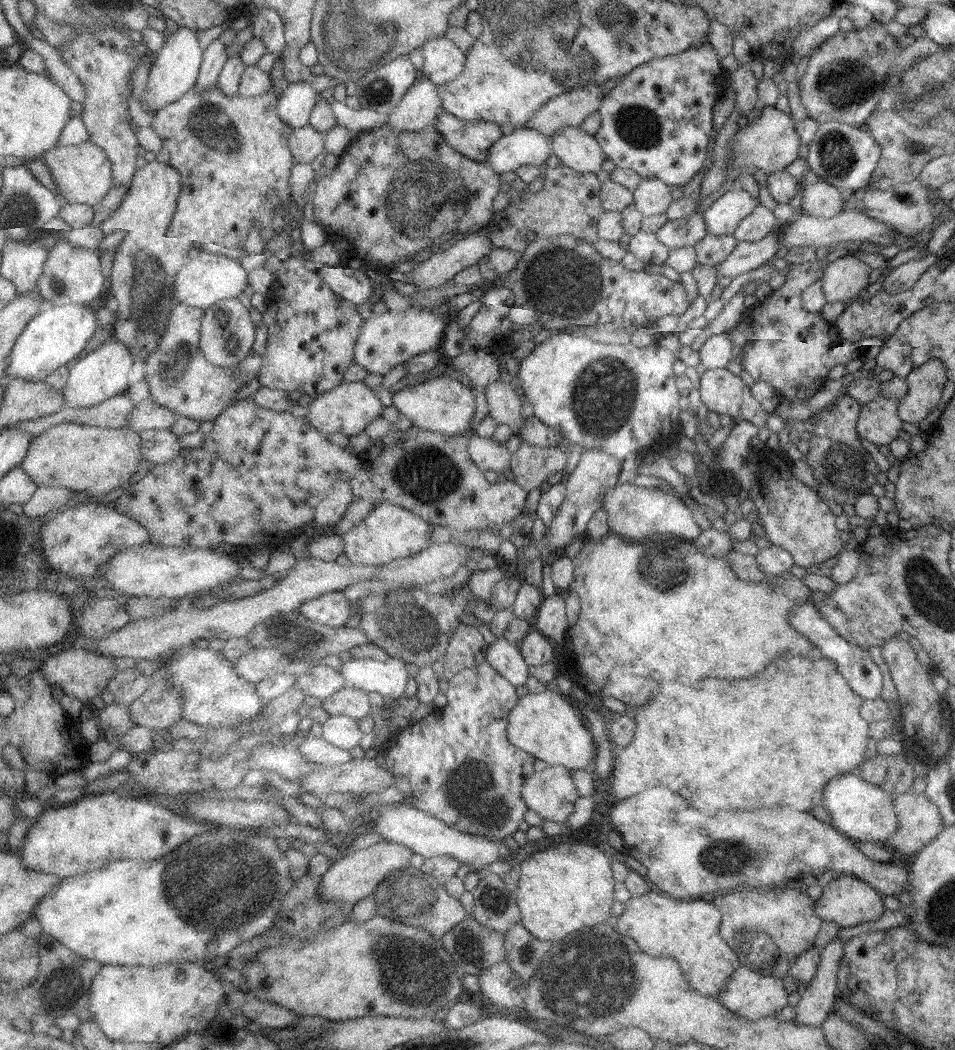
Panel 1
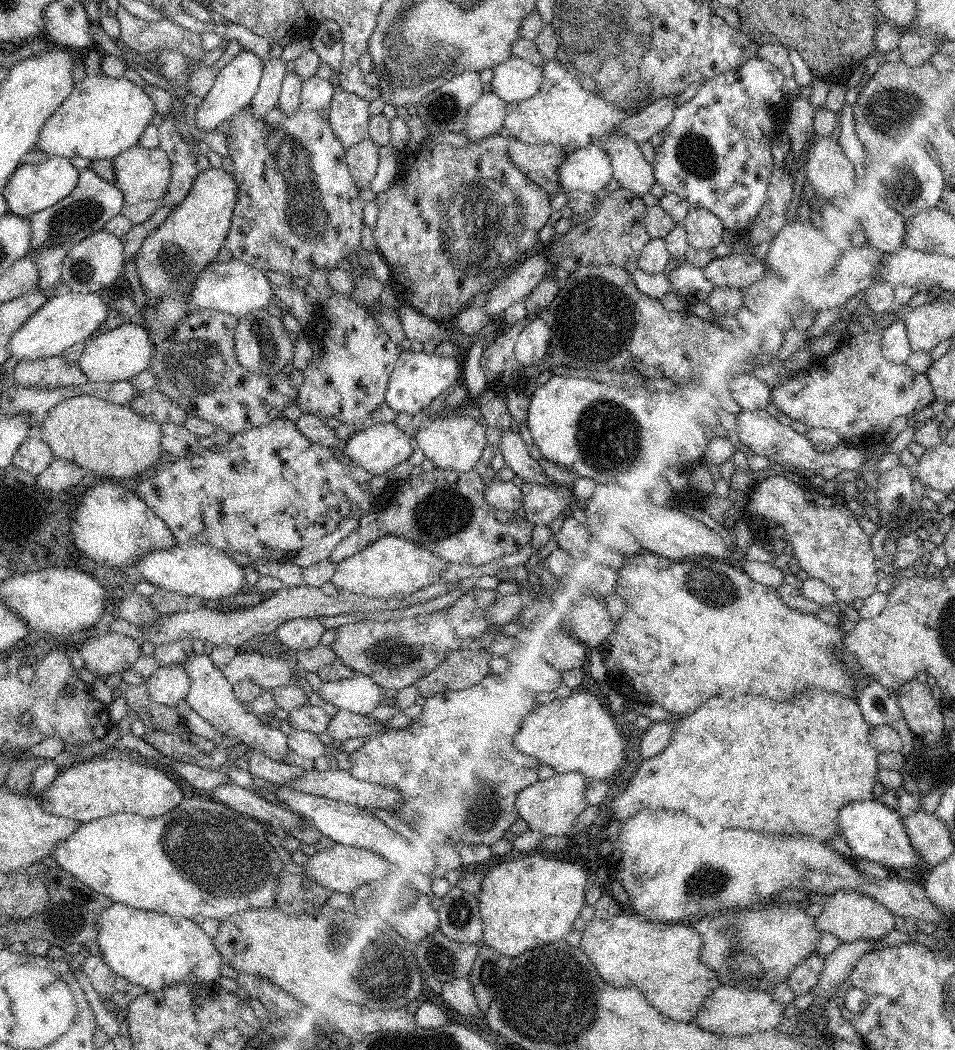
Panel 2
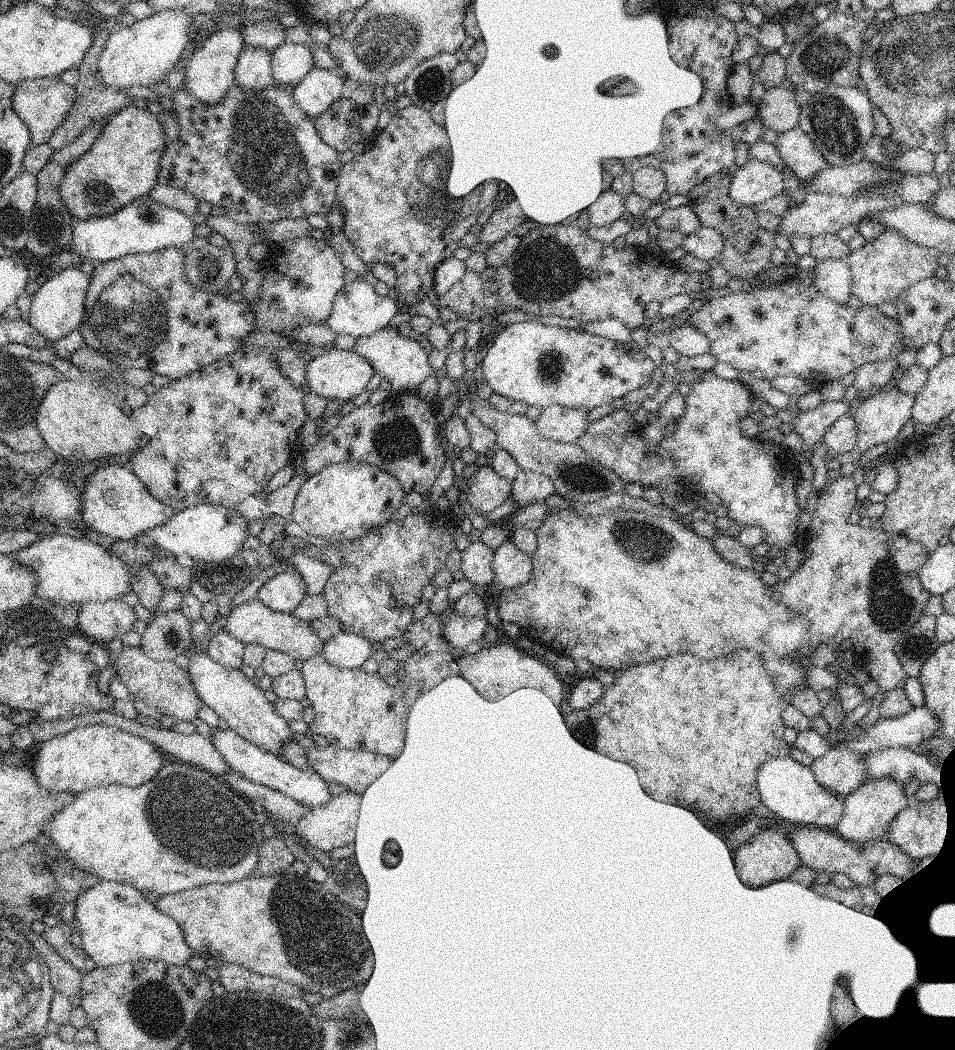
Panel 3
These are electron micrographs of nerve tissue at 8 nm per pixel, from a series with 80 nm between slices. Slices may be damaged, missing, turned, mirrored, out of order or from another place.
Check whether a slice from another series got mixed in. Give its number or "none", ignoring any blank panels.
none

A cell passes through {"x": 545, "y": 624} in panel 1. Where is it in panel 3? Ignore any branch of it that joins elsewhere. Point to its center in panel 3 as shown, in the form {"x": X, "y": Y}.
{"x": 511, "y": 568}

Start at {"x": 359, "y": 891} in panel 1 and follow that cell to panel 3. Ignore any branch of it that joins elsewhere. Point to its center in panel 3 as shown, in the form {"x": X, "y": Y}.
{"x": 350, "y": 818}

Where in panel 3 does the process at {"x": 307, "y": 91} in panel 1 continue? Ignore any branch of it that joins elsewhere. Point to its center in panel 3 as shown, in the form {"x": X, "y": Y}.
{"x": 323, "y": 88}

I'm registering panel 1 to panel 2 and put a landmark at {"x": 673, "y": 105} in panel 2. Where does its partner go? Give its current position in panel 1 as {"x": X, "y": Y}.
{"x": 609, "y": 84}

